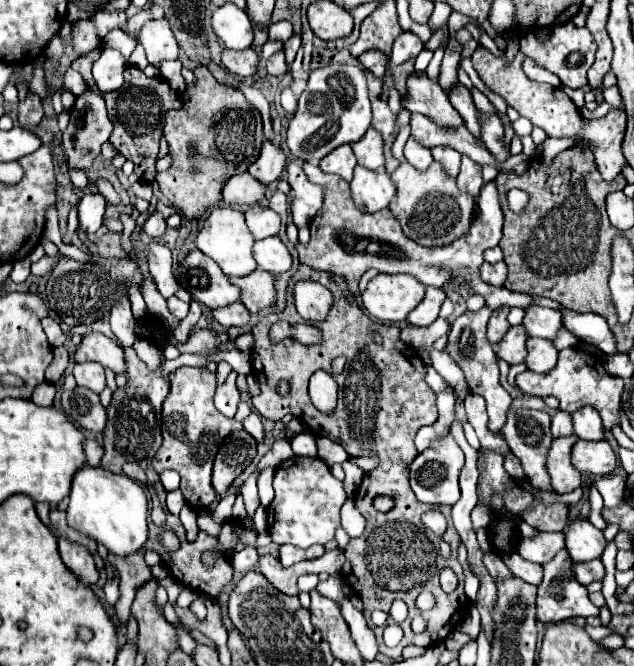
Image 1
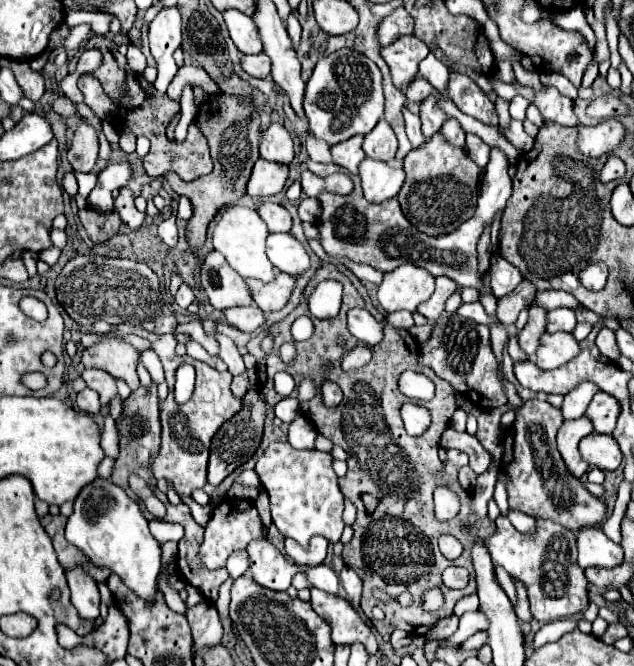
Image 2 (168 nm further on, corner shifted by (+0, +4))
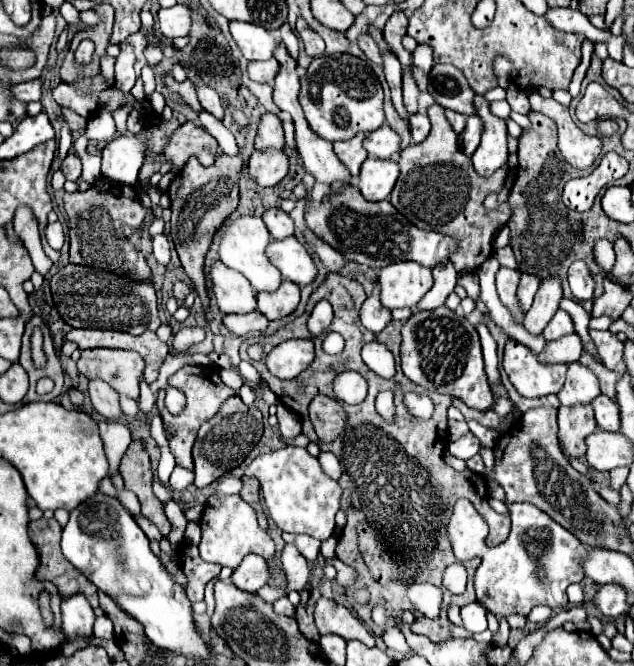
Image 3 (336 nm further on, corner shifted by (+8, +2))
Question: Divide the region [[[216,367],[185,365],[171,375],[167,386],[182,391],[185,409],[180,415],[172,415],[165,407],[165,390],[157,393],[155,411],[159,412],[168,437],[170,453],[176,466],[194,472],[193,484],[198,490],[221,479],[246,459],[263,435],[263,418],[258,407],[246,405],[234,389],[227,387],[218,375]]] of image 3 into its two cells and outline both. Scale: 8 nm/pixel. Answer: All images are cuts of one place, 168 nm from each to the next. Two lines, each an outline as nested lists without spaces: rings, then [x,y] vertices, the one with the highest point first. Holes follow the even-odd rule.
[[[185,365],[177,373],[171,375],[168,379],[167,386],[172,386],[182,391],[185,395],[185,409],[180,415],[172,415],[165,407],[164,398],[165,390],[160,389],[157,393],[157,403],[155,411],[159,412],[164,424],[164,431],[168,437],[168,447],[170,453],[174,455],[176,466],[180,466],[188,471],[194,471],[195,465],[193,461],[193,445],[197,439],[198,430],[205,421],[212,419],[220,411],[222,404],[229,397],[237,394],[234,389],[227,387],[218,375],[219,369],[216,367]]]
[[[239,395],[229,397],[220,411],[212,419],[205,421],[198,430],[195,445],[193,445],[194,482],[198,490],[208,487],[213,481],[221,479],[246,459],[253,451],[255,444],[263,435],[262,413],[254,405],[246,405]]]

